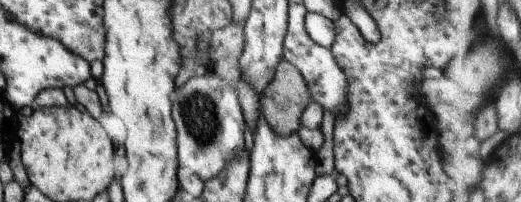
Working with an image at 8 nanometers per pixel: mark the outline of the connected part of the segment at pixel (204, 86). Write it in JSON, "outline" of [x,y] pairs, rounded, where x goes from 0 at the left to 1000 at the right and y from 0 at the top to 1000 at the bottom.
{"outline":[[[405,351],[338,436],[330,500],[342,832],[363,832],[395,906],[420,871],[420,851],[428,851],[432,822],[470,733],[470,594],[453,436]]]}

